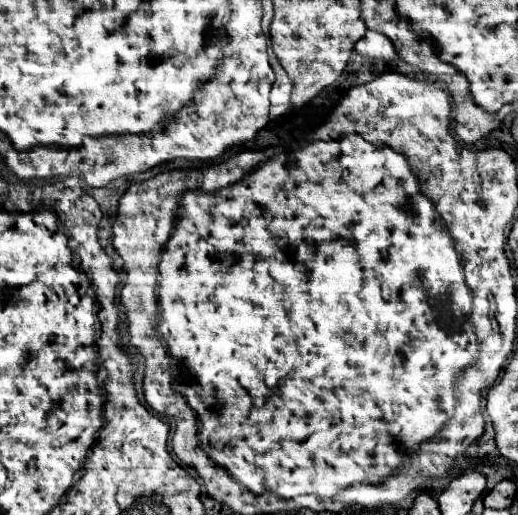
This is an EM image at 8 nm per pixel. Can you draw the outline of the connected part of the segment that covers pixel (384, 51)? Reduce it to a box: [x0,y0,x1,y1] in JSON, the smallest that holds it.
[355,30,397,60]

